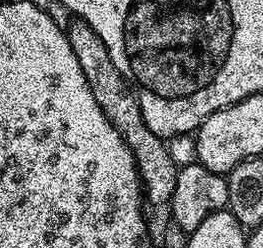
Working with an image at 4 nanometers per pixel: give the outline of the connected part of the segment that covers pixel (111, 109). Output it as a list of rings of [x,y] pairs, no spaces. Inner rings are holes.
[[[75,19],[66,26],[69,47],[77,55],[77,63],[81,63],[81,71],[85,71],[85,80],[89,82],[89,91],[93,91],[93,99],[97,99],[97,107],[105,111],[105,119],[117,127],[121,139],[133,151],[135,166],[139,172],[139,184],[143,187],[144,198],[155,205],[166,206],[173,195],[173,187],[177,187],[177,164],[175,157],[167,150],[168,142],[164,138],[153,135],[145,123],[145,115],[141,115],[139,100],[130,83],[117,71],[113,59],[109,59],[109,51],[105,51],[105,43],[101,43],[101,35],[89,27],[89,23]]]

